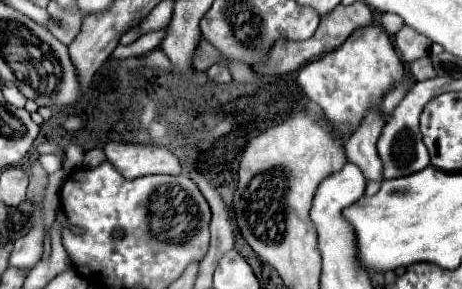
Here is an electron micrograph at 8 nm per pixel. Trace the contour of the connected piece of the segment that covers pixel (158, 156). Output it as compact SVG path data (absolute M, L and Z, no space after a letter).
M108 142L104 146L104 152L108 162L112 162L116 170L128 180L134 180L146 174L180 174L182 172L180 160L166 146Z

